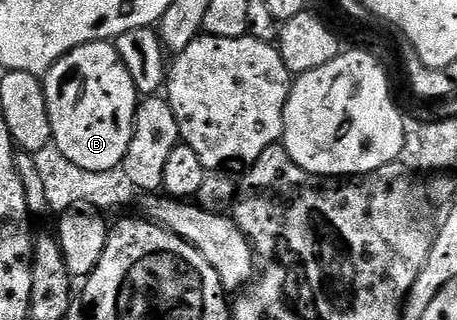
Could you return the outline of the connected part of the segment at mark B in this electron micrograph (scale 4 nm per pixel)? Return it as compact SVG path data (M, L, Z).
M109 42L79 46L49 68L43 83L53 143L63 154L85 173L122 167L131 146L139 93L116 47Z

